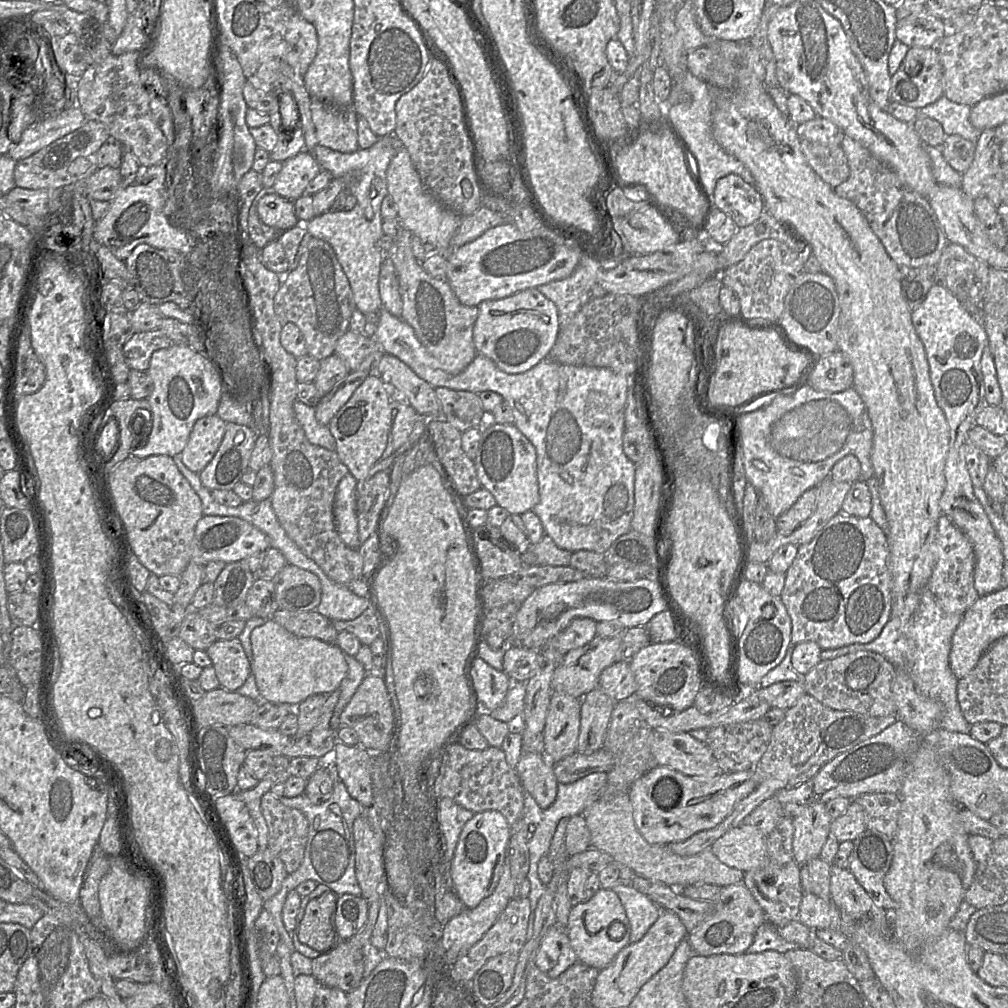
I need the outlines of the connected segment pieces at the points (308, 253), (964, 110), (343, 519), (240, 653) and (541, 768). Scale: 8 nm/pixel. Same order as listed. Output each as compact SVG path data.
M315 237L310 240L298 262L291 266L290 273L283 277L282 284L274 297L274 310L283 325L293 323L300 329L309 356L320 361L334 354L337 342L349 331L350 317L356 306L349 281L327 242Z
M942 96L936 102L917 109L917 117L930 117L942 125L946 135L959 135L976 143L982 131L971 124L970 112L971 106Z
M348 473L344 476L337 488L333 504L335 527L340 539L350 548L356 549L359 545L356 479Z
M238 638L216 640L205 651L222 688L236 691L251 674L251 664Z
M523 751L514 769L525 791L541 808L546 809L553 804L558 781L553 773L552 762L545 754Z

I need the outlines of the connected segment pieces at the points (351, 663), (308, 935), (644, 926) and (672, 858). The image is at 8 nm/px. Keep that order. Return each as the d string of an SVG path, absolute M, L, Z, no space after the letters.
M343 653L344 658L348 664L348 671L344 679L339 686L339 700L335 706L332 717L329 721L330 729L336 729L340 725L340 715L348 702L351 700L352 696L356 692L360 683L365 677L365 669L363 666L355 659L354 656L350 656L347 653Z
M333 891L326 892L306 905L303 918L295 928L302 944L316 951L326 952L341 941L334 927L338 897Z
M618 882L612 888L625 910L629 926L629 943L640 941L657 920L661 908L629 883Z
M628 793L614 796L611 800L598 797L587 805L582 815L590 832L590 847L608 853L614 863L646 879L677 889L693 884L723 887L743 881L744 872L722 863L710 848L690 857L682 857L672 852L668 845L645 841L635 826Z

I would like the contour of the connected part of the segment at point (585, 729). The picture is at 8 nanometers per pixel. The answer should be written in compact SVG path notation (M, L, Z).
M599 685L581 699L576 752L590 754L603 746L615 700Z

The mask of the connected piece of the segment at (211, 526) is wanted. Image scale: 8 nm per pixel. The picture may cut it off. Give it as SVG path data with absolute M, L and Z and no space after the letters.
M202 516L197 522L192 540L191 562L207 564L211 561L223 561L226 564L240 561L270 547L267 536L251 523L233 516Z

